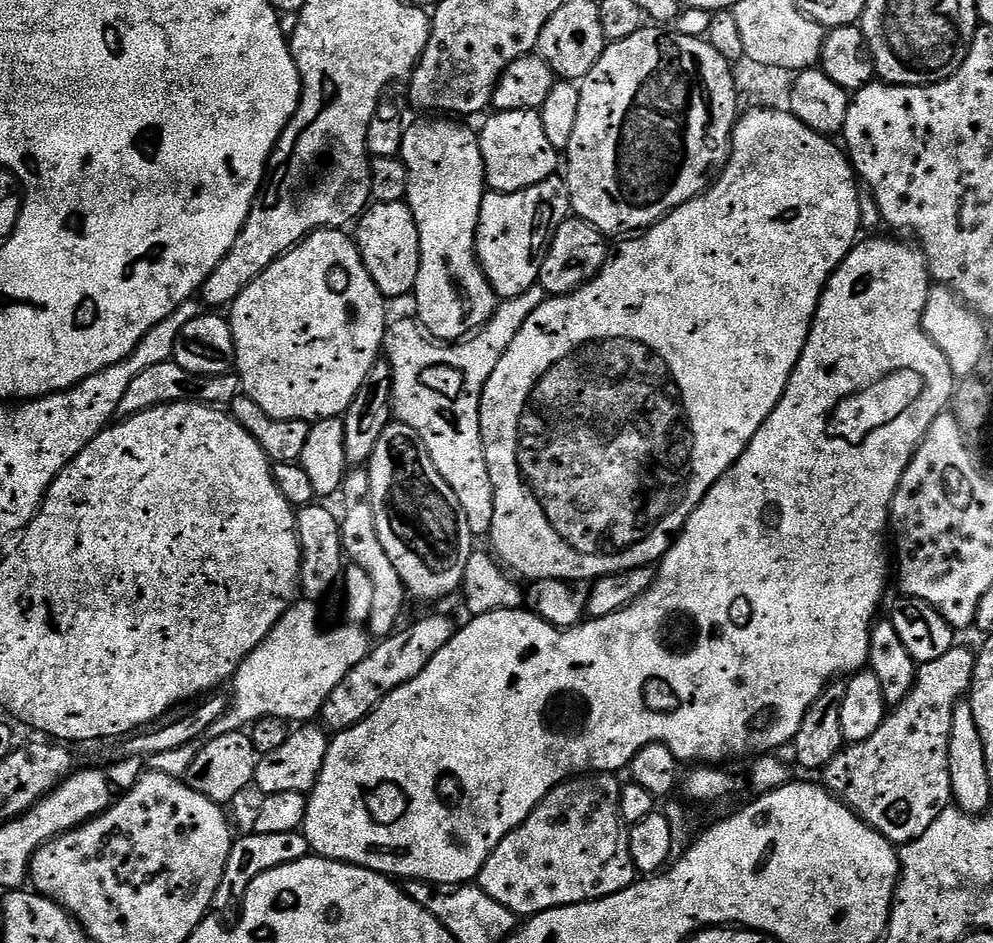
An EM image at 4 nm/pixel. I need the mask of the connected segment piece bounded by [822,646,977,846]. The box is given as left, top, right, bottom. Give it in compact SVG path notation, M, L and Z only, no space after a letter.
M954 646L950 650L946 650L946 654L942 654L942 658L934 658L934 662L926 662L919 665L916 670L916 681L914 686L908 692L905 700L899 701L895 705L896 708L891 709L890 714L885 715L882 726L878 726L878 730L874 730L874 734L870 734L870 738L866 742L858 742L857 744L848 744L843 752L839 752L832 761L829 762L822 770L823 787L827 788L833 796L840 797L860 819L866 821L874 830L878 830L897 846L909 844L912 840L922 838L922 834L926 834L926 830L930 830L930 826L938 818L938 814L942 814L944 809L953 803L952 799L952 783L950 782L950 726L954 722L954 710L959 704L971 693L972 679L974 678L974 670L976 669L977 653L971 652L968 648L960 648Z

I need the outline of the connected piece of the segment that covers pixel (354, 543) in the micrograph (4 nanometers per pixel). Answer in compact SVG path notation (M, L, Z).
M353 467L347 473L343 481L343 496L345 512L344 516L342 512L340 520L340 537L344 542L345 557L355 567L366 570L366 574L370 574L370 582L374 582L374 602L366 628L373 637L387 638L397 631L401 623L399 620L404 612L406 589L402 578L398 578L398 570L394 570L394 562L390 562L390 557L386 555L386 550L382 550L382 542L378 539L378 522L375 521L367 467Z

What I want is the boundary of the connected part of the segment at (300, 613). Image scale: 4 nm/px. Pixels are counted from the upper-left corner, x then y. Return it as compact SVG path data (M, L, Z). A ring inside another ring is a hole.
M307 598L293 603L283 618L272 627L267 638L240 663L230 681L232 692L228 710L222 714L222 718L218 718L218 722L210 726L208 740L247 729L247 724L255 720L312 722L323 713L326 698L330 698L330 690L334 690L334 686L338 686L338 682L342 682L342 678L346 678L346 674L350 674L350 670L354 670L354 666L358 666L358 662L368 656L370 636L363 627L347 622L341 623L341 628L327 628L320 621L320 612L316 608L319 607Z

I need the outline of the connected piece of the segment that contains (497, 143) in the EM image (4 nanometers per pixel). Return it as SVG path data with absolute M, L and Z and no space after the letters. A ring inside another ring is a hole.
M526 110L497 111L489 115L484 129L479 129L480 149L484 163L484 179L493 192L517 192L530 186L538 186L546 178L557 175L562 164L561 153L550 146L546 138L546 126L542 126L539 111ZM496 115L496 116L492 116Z

